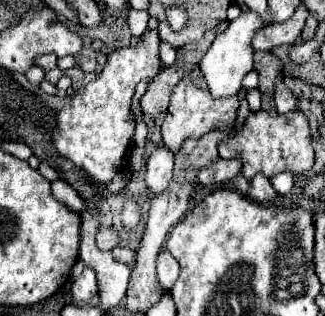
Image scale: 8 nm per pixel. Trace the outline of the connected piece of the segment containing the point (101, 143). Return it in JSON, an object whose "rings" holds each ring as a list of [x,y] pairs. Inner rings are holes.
{"rings":[[[148,30],[140,38],[138,46],[122,47],[110,52],[100,76],[78,88],[76,96],[58,112],[58,126],[52,136],[56,150],[102,184],[110,182],[112,176],[122,168],[136,126],[130,112],[132,96],[140,80],[150,82],[160,72],[158,46],[158,32]]]}

